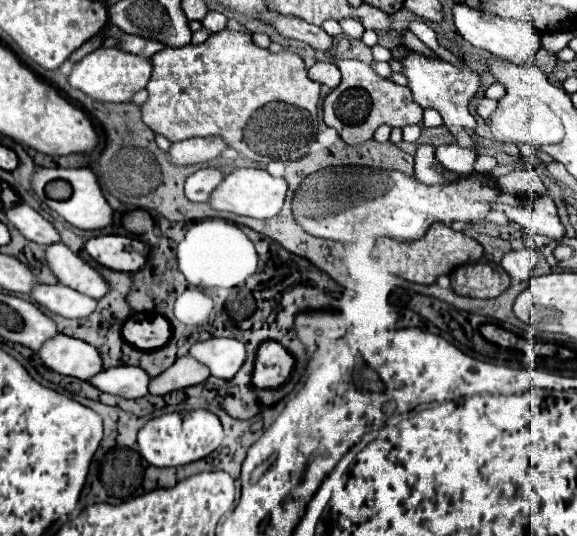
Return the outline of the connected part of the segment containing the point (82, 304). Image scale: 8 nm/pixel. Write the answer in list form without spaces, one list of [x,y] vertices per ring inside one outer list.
[[[36,284],[28,294],[36,304],[64,318],[84,318],[96,308],[96,300],[64,284]]]

